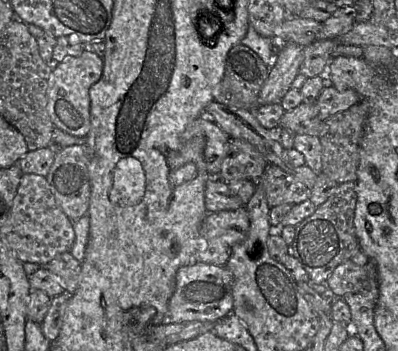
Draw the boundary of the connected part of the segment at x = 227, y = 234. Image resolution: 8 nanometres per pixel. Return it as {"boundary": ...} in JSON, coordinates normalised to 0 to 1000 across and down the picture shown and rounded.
{"boundary":[[[618,593],[523,607],[505,647],[505,709],[492,746],[565,758],[588,704],[623,667],[628,624]]]}

